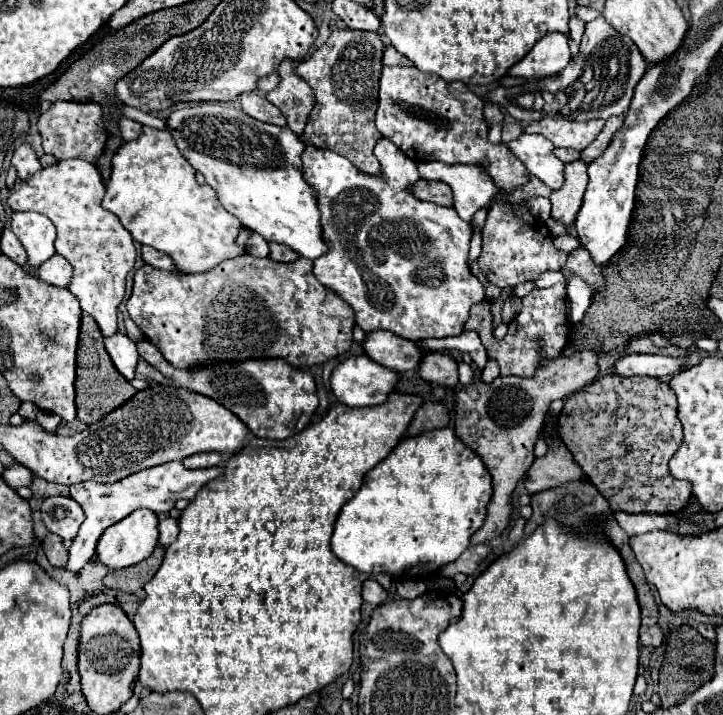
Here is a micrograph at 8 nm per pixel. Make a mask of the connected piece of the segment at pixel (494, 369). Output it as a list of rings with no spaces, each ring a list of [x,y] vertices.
[[[489,358],[487,360],[487,368],[483,368],[483,372],[481,372],[481,380],[483,382],[491,382],[497,376],[499,376],[499,366],[497,366],[497,362],[493,358]]]

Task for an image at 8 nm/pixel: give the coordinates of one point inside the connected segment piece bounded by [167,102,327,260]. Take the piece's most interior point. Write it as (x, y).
(251, 165)

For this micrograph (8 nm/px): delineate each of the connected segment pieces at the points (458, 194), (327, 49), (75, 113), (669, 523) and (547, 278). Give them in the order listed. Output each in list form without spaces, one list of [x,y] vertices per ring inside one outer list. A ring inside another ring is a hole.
[[[421,162],[419,164],[419,176],[425,180],[441,180],[451,186],[455,210],[465,220],[471,222],[471,216],[481,208],[491,208],[492,198],[499,197],[499,188],[491,184],[487,176],[483,176],[483,168],[475,168],[473,164],[443,164],[443,162]]]
[[[335,30],[325,46],[317,48],[307,60],[295,66],[295,74],[299,74],[299,78],[303,78],[315,92],[315,106],[307,118],[301,140],[315,148],[327,148],[345,156],[361,172],[371,176],[379,176],[381,170],[373,146],[381,138],[375,128],[375,104],[383,50],[385,44],[371,32]]]
[[[55,102],[47,112],[39,116],[37,126],[43,138],[43,150],[47,154],[53,154],[57,160],[81,158],[91,164],[97,164],[109,138],[105,134],[103,108],[97,102]]]
[[[615,512],[613,514],[617,524],[629,534],[629,536],[637,536],[643,532],[651,532],[651,530],[669,530],[677,524],[675,516],[667,516],[667,514],[627,514],[627,512]]]
[[[545,272],[545,274],[541,274],[533,284],[535,288],[548,288],[557,284],[559,280],[565,280],[561,272]]]

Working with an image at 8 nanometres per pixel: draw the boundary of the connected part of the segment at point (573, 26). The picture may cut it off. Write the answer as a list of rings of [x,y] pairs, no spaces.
[[[571,16],[571,20],[569,20],[569,30],[571,30],[571,40],[579,44],[579,42],[581,42],[581,36],[583,36],[583,30],[585,30],[585,22],[581,22],[579,18]]]

